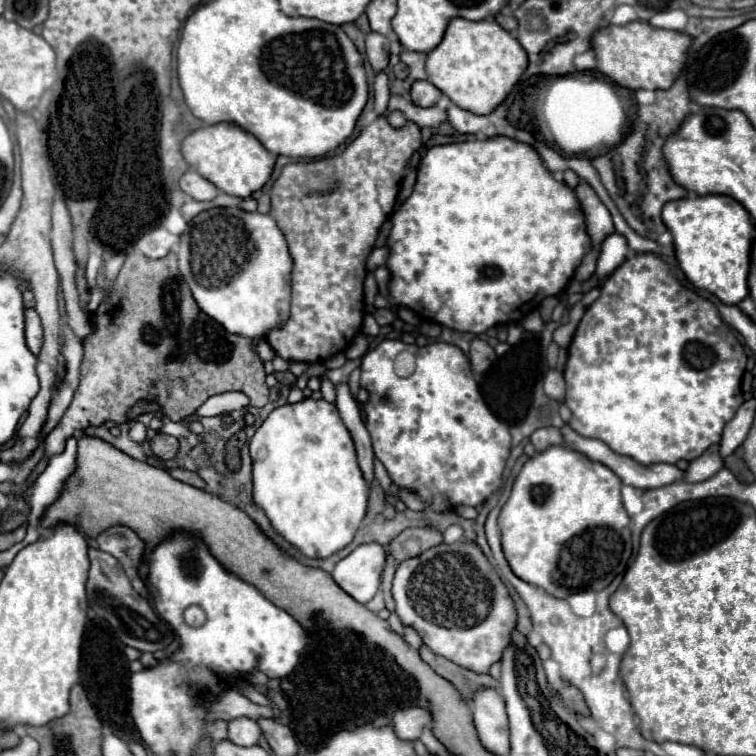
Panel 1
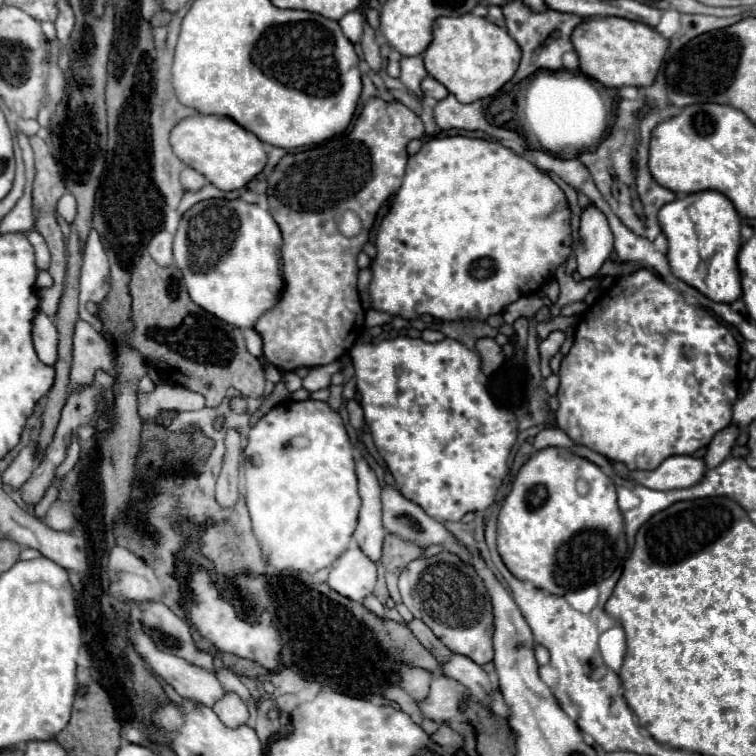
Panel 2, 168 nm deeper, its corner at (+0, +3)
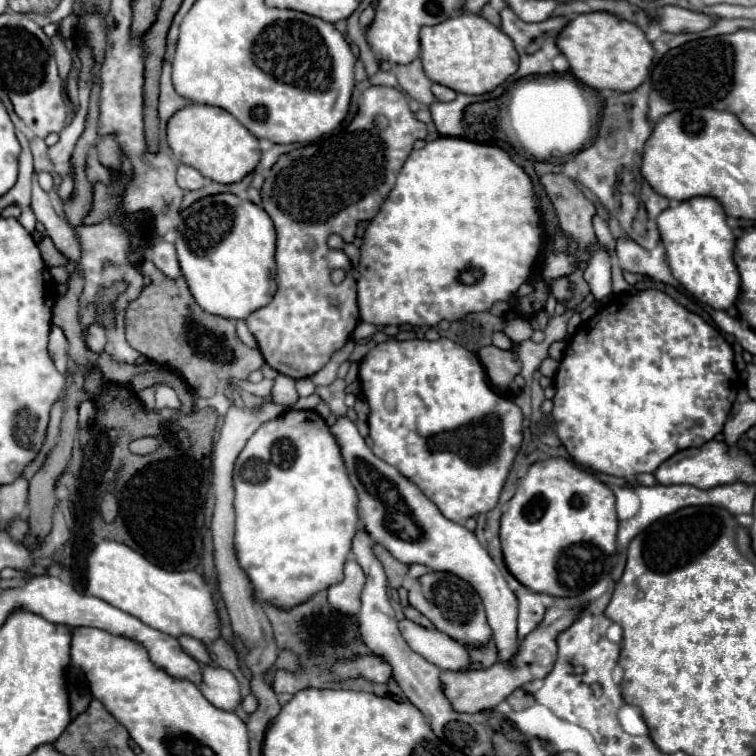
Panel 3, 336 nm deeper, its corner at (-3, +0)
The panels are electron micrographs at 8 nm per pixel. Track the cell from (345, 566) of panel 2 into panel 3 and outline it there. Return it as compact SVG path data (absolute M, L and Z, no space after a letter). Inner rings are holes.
M348 560L344 566L344 580L328 588L330 606L340 614L348 614L356 618L360 612L360 594L362 594L364 582L366 578L360 564L354 560Z

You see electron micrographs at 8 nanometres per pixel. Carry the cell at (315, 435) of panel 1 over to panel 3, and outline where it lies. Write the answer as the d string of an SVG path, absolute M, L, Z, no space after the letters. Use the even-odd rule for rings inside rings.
M288 410L284 416L268 420L266 424L262 424L252 438L248 440L248 444L244 446L244 450L240 452L240 456L236 458L236 466L234 466L234 510L236 510L236 536L234 536L234 548L236 548L236 558L240 568L248 574L248 580L252 582L254 588L254 598L258 602L268 602L280 610L290 610L306 600L310 600L314 594L328 590L328 586L334 586L336 582L340 582L344 578L342 574L342 566L346 562L346 556L350 552L352 546L352 538L358 530L358 498L356 498L356 490L348 480L342 456L340 456L340 448L334 440L334 436L330 434L326 422L314 412L314 410Z

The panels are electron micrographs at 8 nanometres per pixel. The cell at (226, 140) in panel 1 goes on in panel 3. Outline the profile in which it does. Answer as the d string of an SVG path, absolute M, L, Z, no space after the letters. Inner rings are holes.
M188 104L176 110L166 124L166 136L168 146L178 162L200 170L200 174L220 184L242 180L256 168L260 160L258 138L254 138L232 114L216 106Z

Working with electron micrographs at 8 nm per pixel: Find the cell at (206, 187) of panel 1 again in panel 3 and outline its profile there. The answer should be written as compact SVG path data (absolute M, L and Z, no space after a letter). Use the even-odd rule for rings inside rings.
M180 164L178 166L178 172L176 172L176 180L178 180L178 186L184 188L184 190L198 190L204 186L204 176L192 168L192 166L186 166L186 164Z

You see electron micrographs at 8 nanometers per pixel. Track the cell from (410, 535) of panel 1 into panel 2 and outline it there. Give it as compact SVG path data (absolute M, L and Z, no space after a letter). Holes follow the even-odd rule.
M387 535L383 543L383 557L381 565L385 567L385 579L387 589L395 603L401 603L399 591L397 591L397 577L407 567L409 561L419 559L425 553L423 547L413 547L413 543L405 543L405 539L397 539L397 535Z

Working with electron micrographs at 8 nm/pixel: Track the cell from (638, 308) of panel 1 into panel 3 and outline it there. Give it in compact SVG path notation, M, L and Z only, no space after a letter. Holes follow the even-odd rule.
M644 290L636 296L616 296L614 300L622 300L622 304L610 304L604 306L592 320L588 320L568 342L564 356L560 360L558 372L554 376L554 388L556 394L552 398L552 416L556 422L556 434L566 448L566 452L572 456L576 464L582 468L594 472L594 474L612 474L620 478L630 478L642 472L654 472L662 462L666 462L672 454L684 450L684 448L694 448L702 446L708 440L712 440L718 432L722 432L724 422L728 418L728 412L736 400L738 394L738 372L734 368L734 352L730 344L714 330L710 324L706 324L700 316L688 312L684 306L680 306L676 300L672 300L668 294L660 290Z

